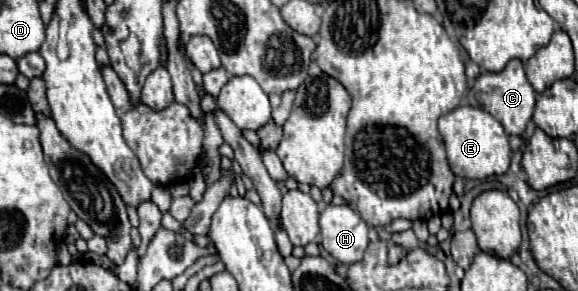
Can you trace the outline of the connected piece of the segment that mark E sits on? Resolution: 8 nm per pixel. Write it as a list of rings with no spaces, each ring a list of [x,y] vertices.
[[[460,106],[438,120],[438,130],[446,146],[448,164],[458,178],[484,180],[494,174],[500,176],[508,170],[510,154],[512,154],[508,146],[508,134],[504,132],[502,124],[494,116],[490,116],[486,110]]]

